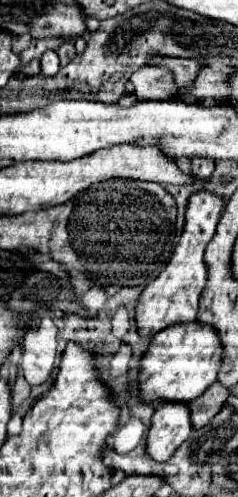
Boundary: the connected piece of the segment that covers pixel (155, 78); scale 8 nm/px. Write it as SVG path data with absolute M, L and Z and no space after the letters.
M143 66L133 72L131 82L135 86L137 100L169 100L175 96L175 90L179 90L171 72L153 66Z

